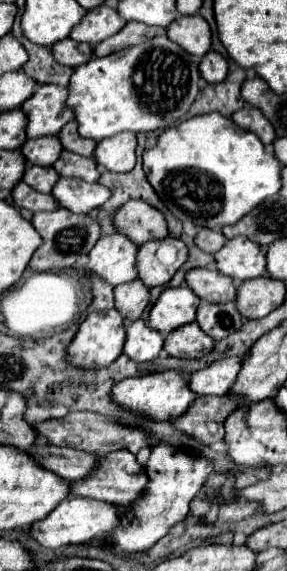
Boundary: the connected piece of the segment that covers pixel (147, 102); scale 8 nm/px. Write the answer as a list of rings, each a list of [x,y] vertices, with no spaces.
[[[156,36],[138,46],[114,52],[104,58],[94,56],[86,64],[74,68],[74,74],[68,86],[70,90],[68,106],[76,114],[78,134],[100,142],[124,130],[148,132],[148,130],[172,126],[178,118],[182,118],[188,112],[188,108],[196,100],[200,92],[200,80],[202,78],[198,70],[198,58],[192,58],[192,54],[188,54],[186,50],[180,50],[180,46],[176,46],[176,42],[172,42],[170,38]]]

